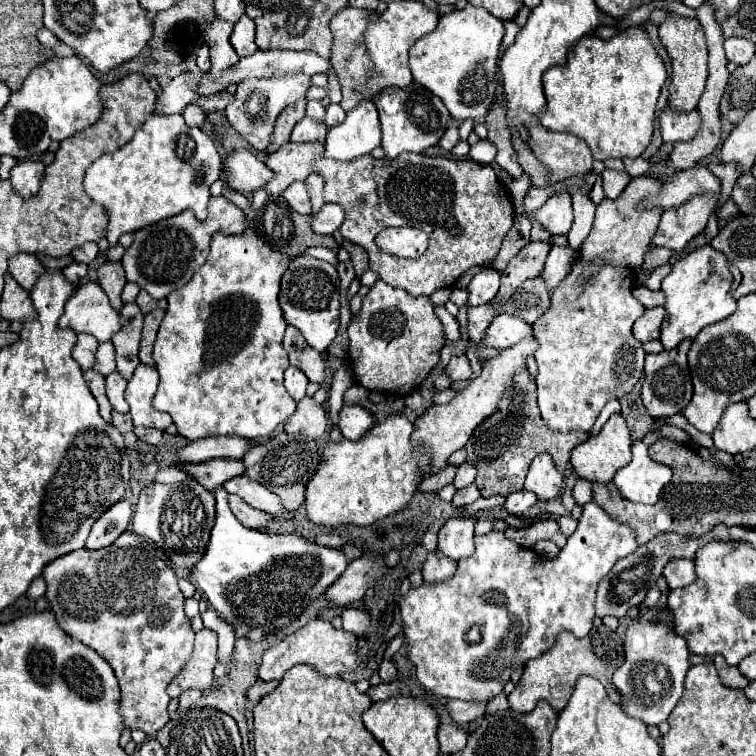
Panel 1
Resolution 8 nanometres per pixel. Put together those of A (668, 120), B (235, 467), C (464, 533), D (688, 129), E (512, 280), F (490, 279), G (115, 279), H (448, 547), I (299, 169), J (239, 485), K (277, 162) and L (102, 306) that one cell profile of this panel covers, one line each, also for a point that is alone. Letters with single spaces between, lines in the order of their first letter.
A D
B
C H
E
F
G
I K
J
L

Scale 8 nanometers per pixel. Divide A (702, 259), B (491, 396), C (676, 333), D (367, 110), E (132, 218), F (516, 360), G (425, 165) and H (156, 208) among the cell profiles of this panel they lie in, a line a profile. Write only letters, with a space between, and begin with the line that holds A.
A C
B F
D
E H
G

